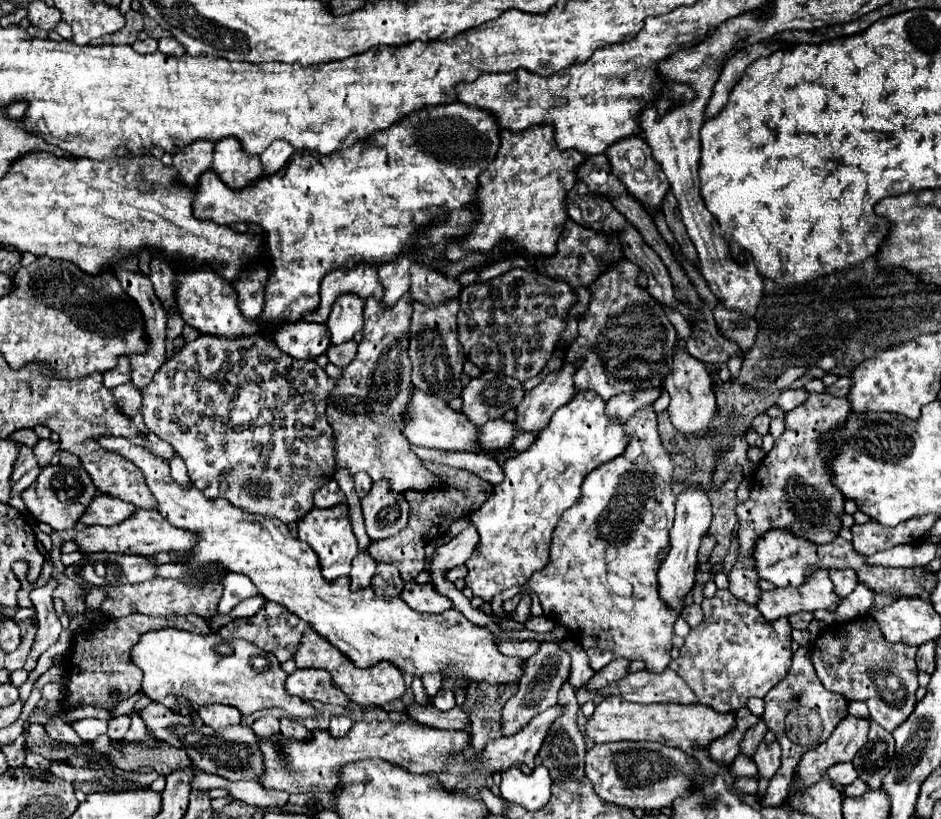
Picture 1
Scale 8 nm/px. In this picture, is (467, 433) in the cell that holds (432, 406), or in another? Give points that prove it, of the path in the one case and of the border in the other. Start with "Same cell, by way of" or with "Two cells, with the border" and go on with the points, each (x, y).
Same cell, by way of (446, 429)

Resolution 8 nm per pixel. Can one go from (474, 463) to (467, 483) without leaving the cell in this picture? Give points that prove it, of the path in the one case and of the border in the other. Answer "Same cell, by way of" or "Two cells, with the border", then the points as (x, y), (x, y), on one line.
Two cells, with the border (424, 460), (455, 469), (467, 470), (476, 474), (485, 482), (489, 482), (494, 487)

